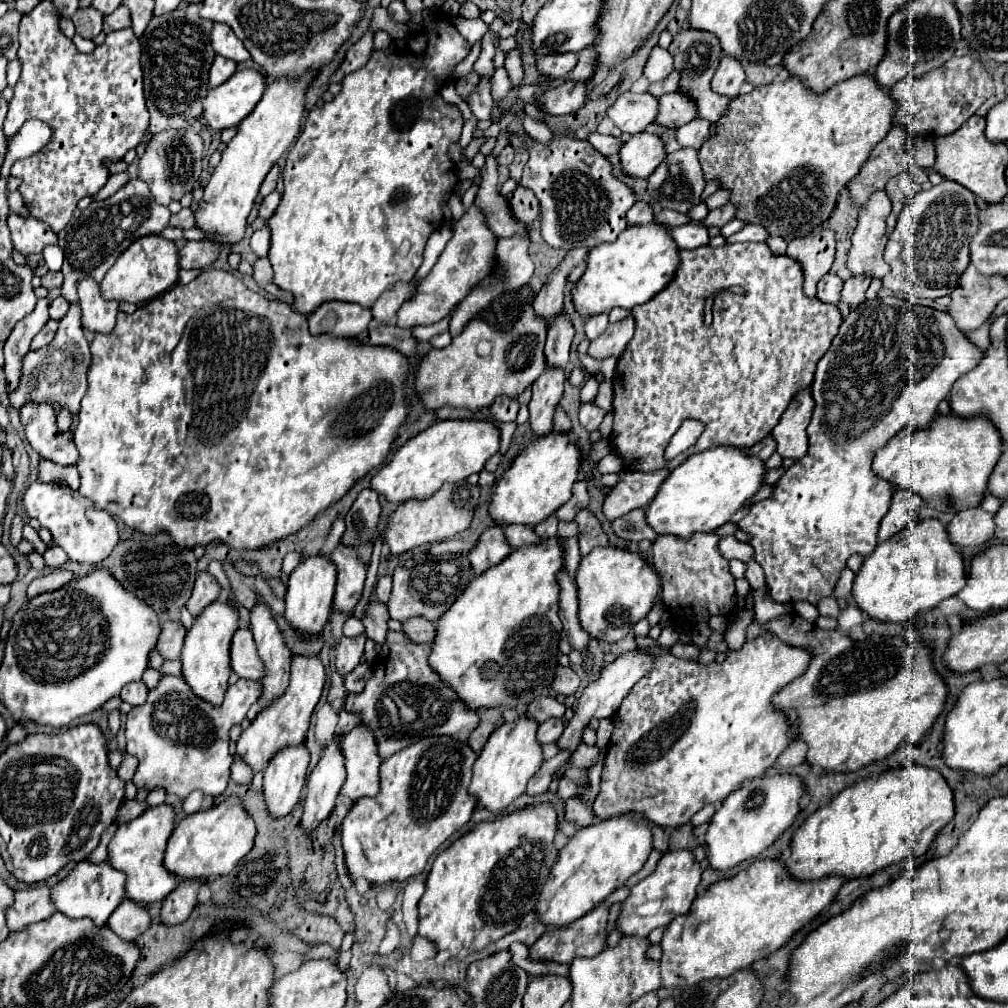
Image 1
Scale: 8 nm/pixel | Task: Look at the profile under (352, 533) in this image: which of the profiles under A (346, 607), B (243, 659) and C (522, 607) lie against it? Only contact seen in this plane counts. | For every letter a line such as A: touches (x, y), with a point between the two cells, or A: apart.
A: touches (356, 550)
B: apart
C: apart

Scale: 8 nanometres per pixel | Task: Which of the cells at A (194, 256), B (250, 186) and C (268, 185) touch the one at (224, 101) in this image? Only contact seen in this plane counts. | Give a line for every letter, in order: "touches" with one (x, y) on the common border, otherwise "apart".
A: apart
B: touches (253, 108)
C: apart

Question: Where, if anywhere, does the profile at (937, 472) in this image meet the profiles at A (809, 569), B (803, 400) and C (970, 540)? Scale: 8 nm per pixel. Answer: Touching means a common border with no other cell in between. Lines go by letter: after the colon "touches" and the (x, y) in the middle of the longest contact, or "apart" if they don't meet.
A: touches (884, 446)
B: apart
C: touches (964, 509)

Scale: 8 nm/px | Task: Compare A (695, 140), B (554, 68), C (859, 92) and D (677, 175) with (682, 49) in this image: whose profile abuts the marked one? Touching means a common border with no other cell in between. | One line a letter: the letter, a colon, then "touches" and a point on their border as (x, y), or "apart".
A: touches (703, 119)
B: apart
C: touches (723, 112)
D: apart

